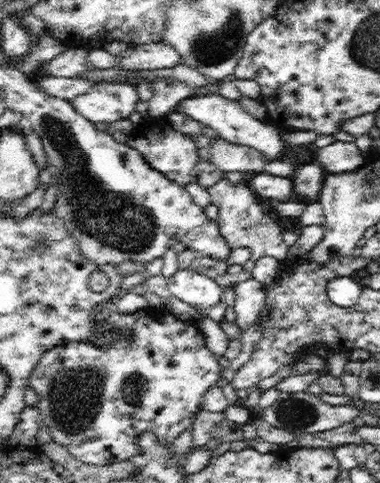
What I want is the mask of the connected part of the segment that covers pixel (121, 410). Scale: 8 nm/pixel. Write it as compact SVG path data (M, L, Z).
M148 306L131 314L111 313L106 320L94 323L91 335L95 339L107 337L109 340L101 345L95 343L91 337L85 337L83 340L77 339L75 342L51 348L30 372L28 388L37 393L36 407L41 424L49 431L52 442L64 446L77 460L85 464L107 466L145 454L141 445L141 438L145 434L154 436L158 446L169 446L183 436L183 432L175 432L177 426L192 430L193 422L189 426L179 420L167 422L167 418L159 410L159 400L167 398L171 400L173 410L181 412L181 416L183 412L193 416L200 410L200 401L191 402L187 394L198 392L203 395L222 376L223 368L209 351L205 334L200 330L197 320L181 320L167 308Z

